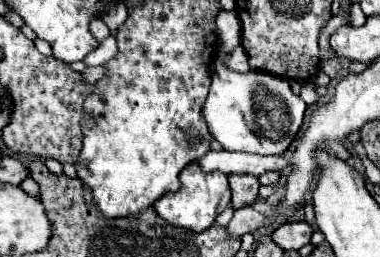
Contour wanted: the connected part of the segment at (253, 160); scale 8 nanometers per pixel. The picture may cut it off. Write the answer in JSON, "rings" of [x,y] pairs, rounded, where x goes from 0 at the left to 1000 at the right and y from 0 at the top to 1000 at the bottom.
{"rings":[[[553,588],[542,611],[521,619],[532,665],[584,665],[605,673],[663,673],[684,689],[700,665],[747,665],[763,634],[747,611],[689,611],[658,595],[600,595],[600,588]]]}

